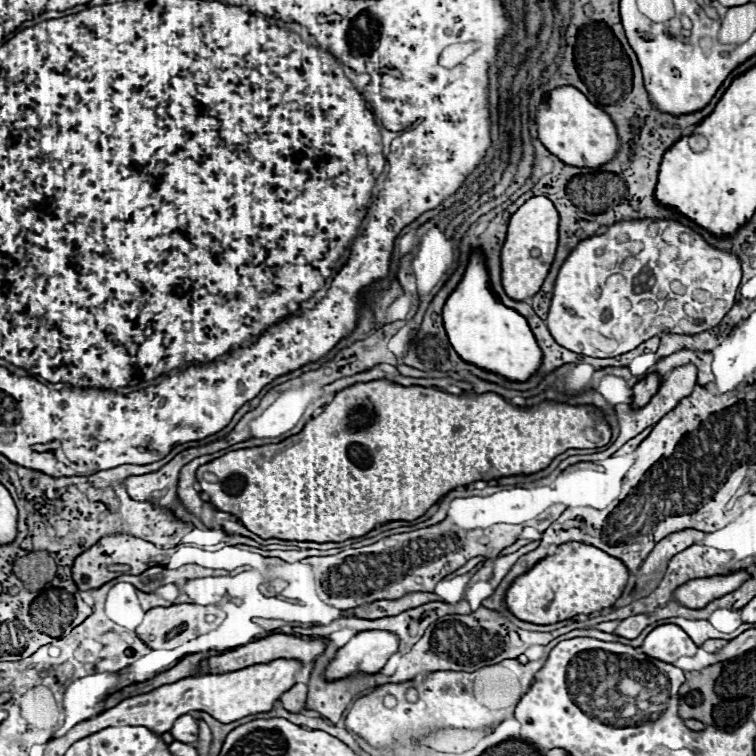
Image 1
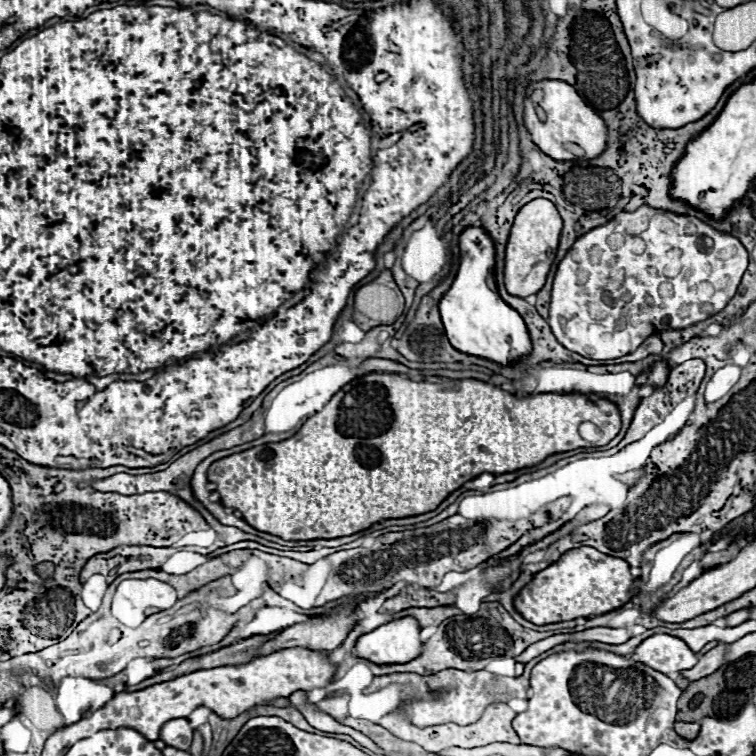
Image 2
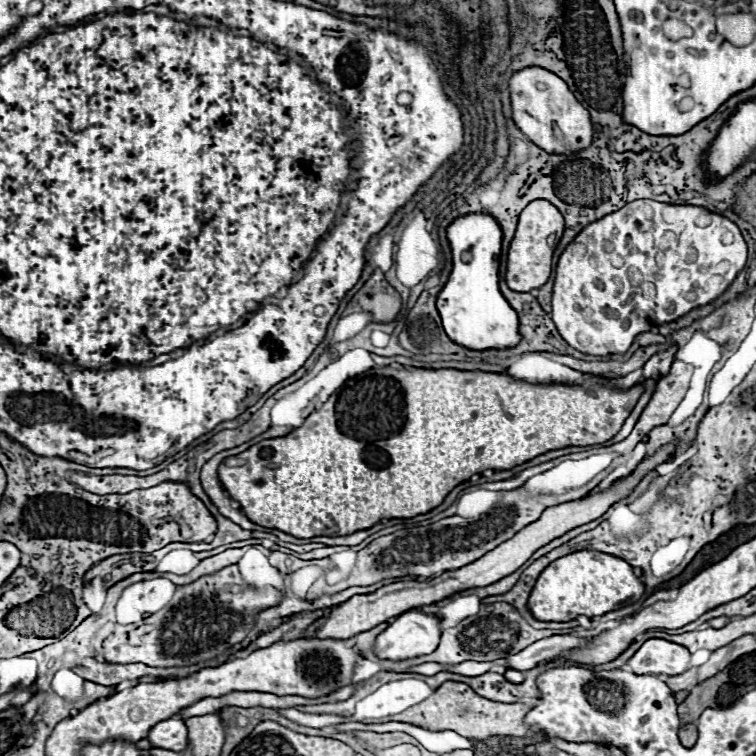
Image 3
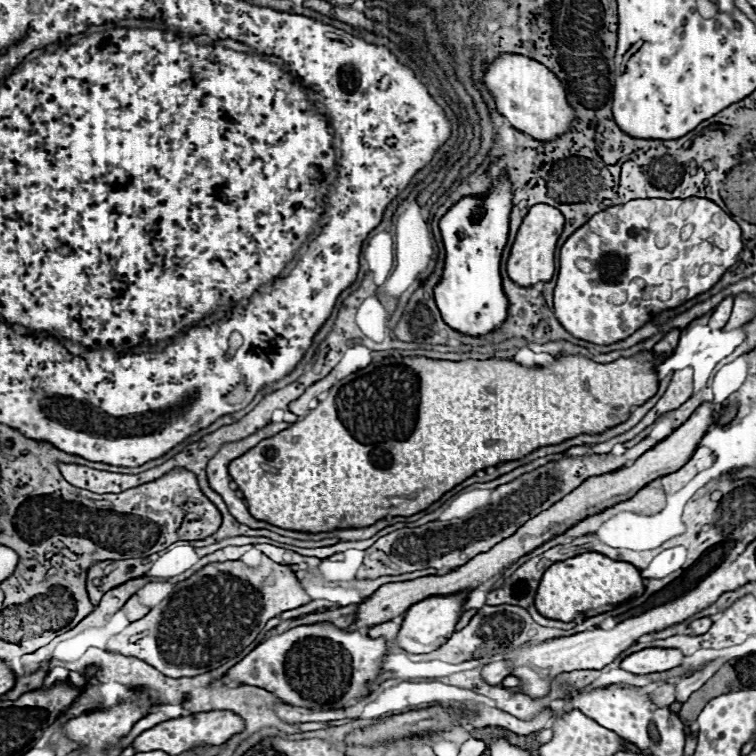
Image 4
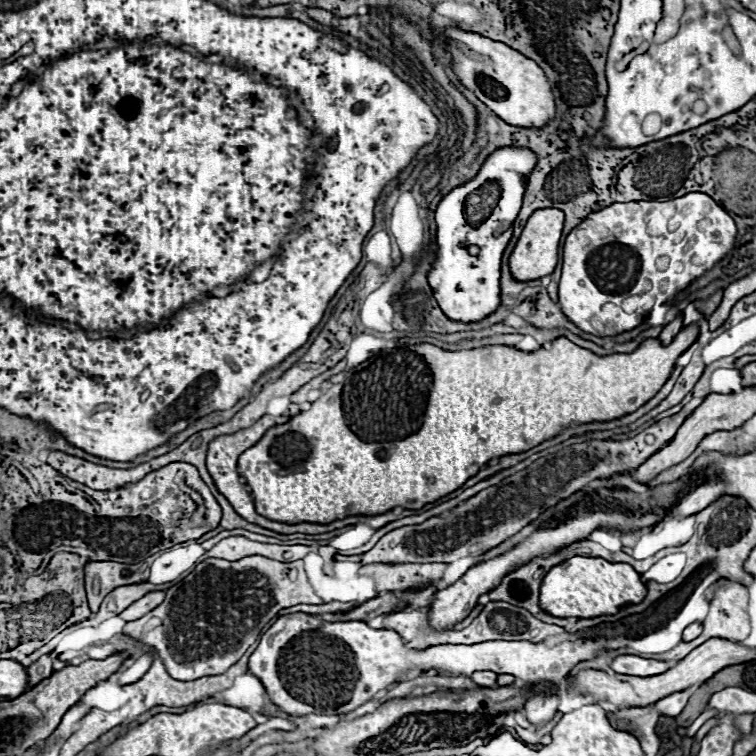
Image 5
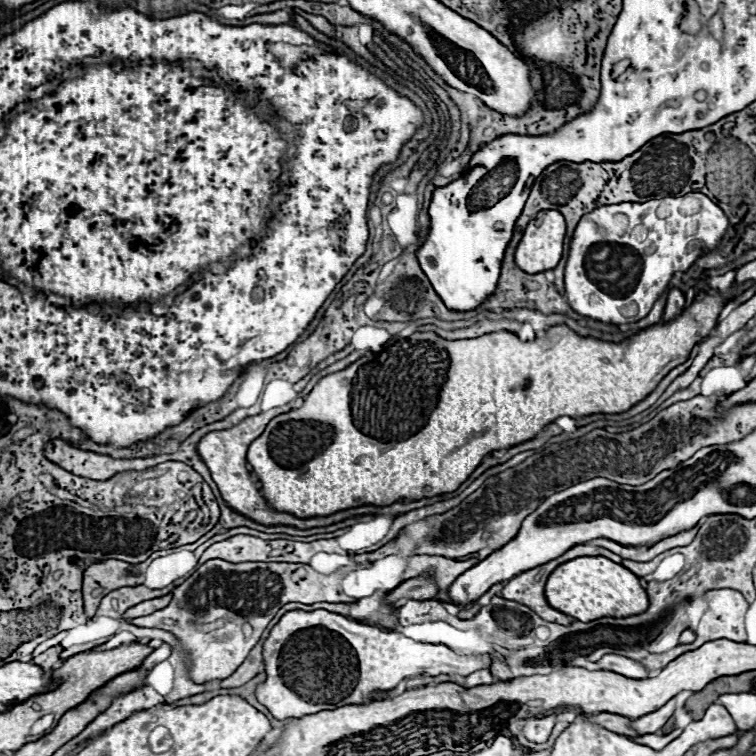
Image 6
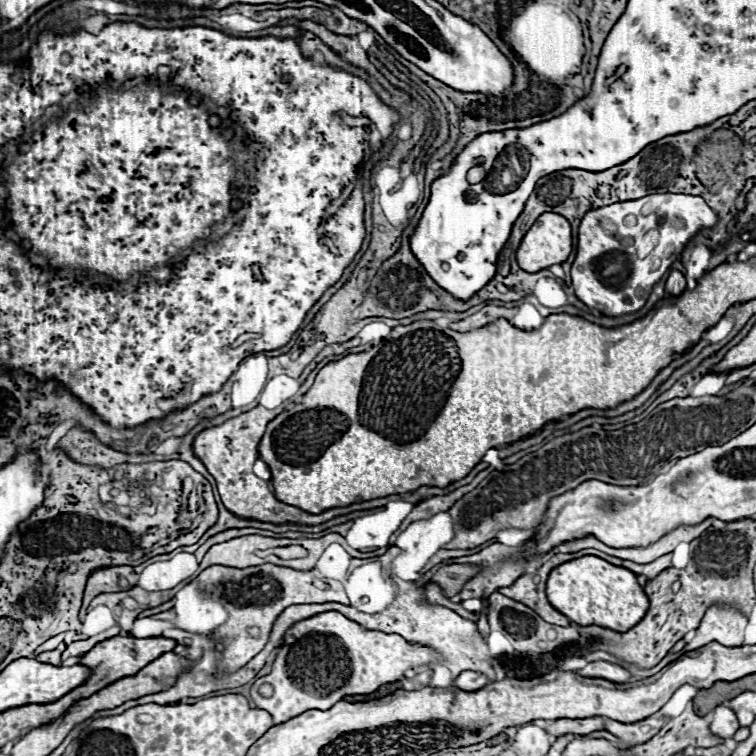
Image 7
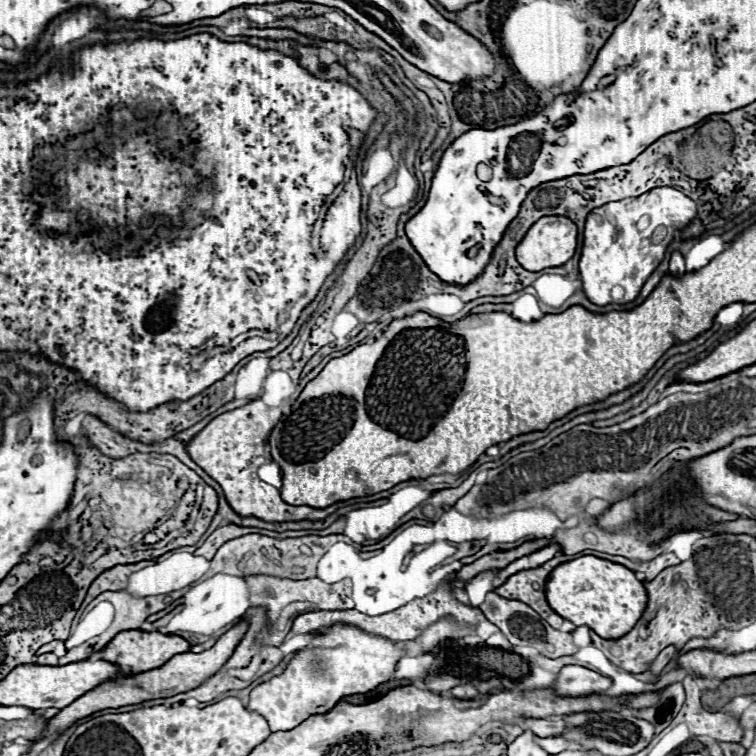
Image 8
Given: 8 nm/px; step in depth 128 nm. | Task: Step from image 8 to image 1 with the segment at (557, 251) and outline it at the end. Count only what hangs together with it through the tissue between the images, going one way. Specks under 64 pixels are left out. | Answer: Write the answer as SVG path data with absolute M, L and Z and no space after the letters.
M546 196L528 198L512 216L508 236L502 248L502 284L512 300L526 300L534 296L554 260L558 244L558 212Z

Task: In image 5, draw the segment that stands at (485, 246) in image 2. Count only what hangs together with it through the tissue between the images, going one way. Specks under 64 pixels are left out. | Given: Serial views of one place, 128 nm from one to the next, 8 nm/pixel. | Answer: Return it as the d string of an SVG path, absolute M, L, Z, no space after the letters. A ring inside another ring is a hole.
M496 148L472 180L444 194L436 206L436 260L428 272L428 282L434 290L434 298L450 320L476 322L498 308L500 258L512 238L512 224L522 208L520 200L524 196L526 176L530 176L536 162L538 156L530 152L530 148ZM500 182L502 192L494 208L486 202L470 204L470 194L492 192L490 186L500 186Z

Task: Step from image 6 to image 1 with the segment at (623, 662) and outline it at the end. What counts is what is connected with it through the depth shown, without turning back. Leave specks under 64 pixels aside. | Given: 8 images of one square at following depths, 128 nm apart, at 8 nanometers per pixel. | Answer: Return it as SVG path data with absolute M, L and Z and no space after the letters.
M674 624L654 628L642 644L642 652L646 652L646 656L666 660L666 664L674 664L682 656L694 656L696 650L698 648L688 638L688 634Z

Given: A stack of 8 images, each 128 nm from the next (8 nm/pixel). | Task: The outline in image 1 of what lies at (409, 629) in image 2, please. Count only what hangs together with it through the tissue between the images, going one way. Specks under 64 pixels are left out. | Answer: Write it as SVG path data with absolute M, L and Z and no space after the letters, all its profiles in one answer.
M364 630L358 632L346 646L342 646L336 658L328 664L324 678L338 680L354 672L376 674L384 668L388 658L398 652L400 640L388 630Z

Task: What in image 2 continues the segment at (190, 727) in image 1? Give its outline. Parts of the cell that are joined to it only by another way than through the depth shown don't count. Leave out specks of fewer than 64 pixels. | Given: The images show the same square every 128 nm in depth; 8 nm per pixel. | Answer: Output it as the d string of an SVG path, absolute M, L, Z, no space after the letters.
M186 718L168 720L168 722L160 728L160 740L162 740L166 746L188 750L188 748L190 748L190 742L192 742L192 728L190 728L188 720L186 720Z

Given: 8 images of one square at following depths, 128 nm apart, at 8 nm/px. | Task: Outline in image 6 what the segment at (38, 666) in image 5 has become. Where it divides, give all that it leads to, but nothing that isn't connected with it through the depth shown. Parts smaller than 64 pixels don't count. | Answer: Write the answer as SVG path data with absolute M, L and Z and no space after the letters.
M60 646L48 648L48 650L46 650L46 652L42 652L40 656L36 656L32 662L34 662L34 664L38 664L38 666L42 666L42 668L48 672L48 670L52 670L52 666L60 660L60 658L58 658L58 654L60 654L62 650L64 650L64 648L60 648Z

